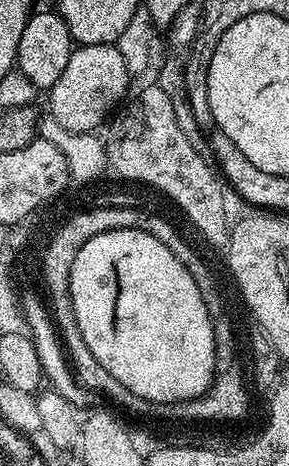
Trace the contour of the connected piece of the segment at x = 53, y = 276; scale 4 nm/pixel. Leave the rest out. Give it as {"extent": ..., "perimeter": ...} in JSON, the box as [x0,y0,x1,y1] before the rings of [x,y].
{"extent":[41,204,225,408],"perimeter":[[[114,204],[111,208],[86,211],[83,217],[75,218],[71,225],[63,228],[62,233],[59,233],[58,238],[55,238],[54,245],[51,245],[50,253],[47,254],[46,271],[41,281],[43,286],[47,285],[45,294],[49,299],[51,317],[54,318],[54,323],[58,327],[59,341],[62,342],[63,349],[66,351],[71,373],[74,374],[76,380],[85,389],[102,395],[104,399],[111,398],[111,402],[116,407],[122,408],[125,384],[121,384],[121,380],[117,380],[114,376],[109,376],[109,372],[105,372],[105,368],[101,368],[101,364],[97,364],[93,352],[89,352],[89,344],[85,344],[85,336],[81,336],[81,328],[77,324],[77,316],[73,312],[73,300],[69,292],[71,265],[77,252],[81,252],[81,244],[85,244],[85,240],[93,240],[93,236],[97,236],[101,232],[109,232],[110,230],[140,230],[141,232],[149,232],[149,236],[157,236],[157,240],[161,240],[161,244],[165,244],[165,248],[169,248],[169,252],[173,252],[173,256],[177,256],[177,260],[181,260],[181,264],[185,264],[188,272],[194,276],[197,288],[203,293],[205,308],[219,306],[225,298],[215,292],[216,289],[212,286],[211,278],[208,278],[207,270],[204,270],[199,259],[191,254],[191,250],[187,249],[187,246],[184,246],[179,238],[176,238],[171,229],[164,225],[164,222],[160,222],[159,218],[150,218],[146,209],[134,210],[131,206]]]}

